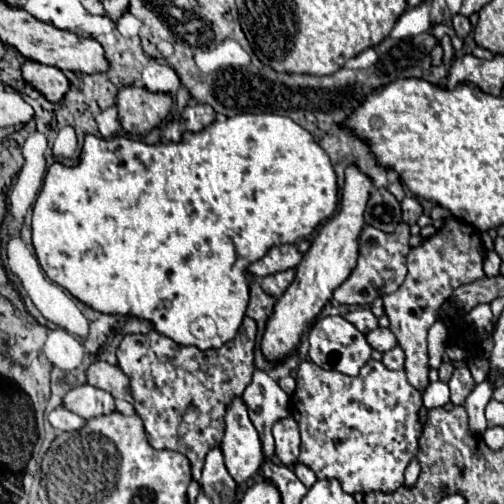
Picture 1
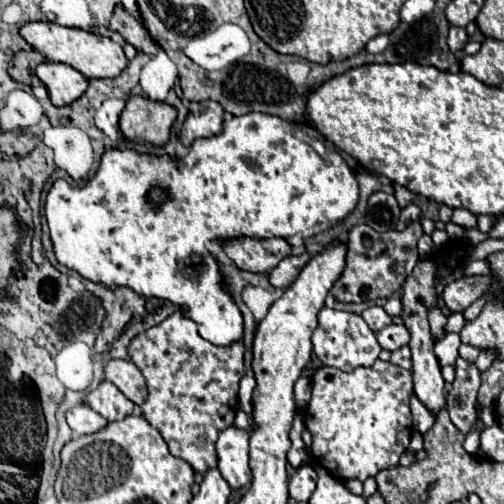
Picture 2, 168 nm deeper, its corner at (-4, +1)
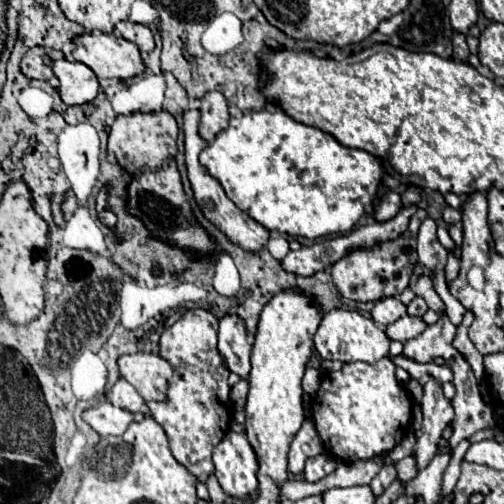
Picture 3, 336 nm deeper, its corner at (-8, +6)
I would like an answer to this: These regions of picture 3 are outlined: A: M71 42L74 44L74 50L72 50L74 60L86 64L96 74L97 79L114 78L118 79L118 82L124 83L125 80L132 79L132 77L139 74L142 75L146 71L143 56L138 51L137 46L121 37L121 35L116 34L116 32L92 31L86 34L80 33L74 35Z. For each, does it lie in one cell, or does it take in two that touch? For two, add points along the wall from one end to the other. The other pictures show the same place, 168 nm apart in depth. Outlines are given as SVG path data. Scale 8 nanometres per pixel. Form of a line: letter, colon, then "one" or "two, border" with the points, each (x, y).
A: one

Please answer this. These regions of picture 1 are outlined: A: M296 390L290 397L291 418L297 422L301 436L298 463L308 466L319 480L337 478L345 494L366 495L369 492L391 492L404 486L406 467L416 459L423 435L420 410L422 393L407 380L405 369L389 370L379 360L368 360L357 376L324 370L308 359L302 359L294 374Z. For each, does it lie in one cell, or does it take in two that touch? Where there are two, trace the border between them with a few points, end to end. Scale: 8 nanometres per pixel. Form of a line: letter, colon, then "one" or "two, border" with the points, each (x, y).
A: one

